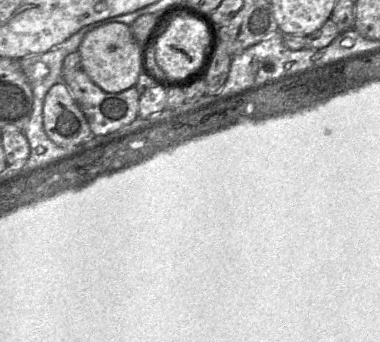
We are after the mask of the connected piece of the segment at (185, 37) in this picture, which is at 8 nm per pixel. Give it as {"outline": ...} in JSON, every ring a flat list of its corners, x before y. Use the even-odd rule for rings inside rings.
{"outline":[[176,17,156,46,158,64,174,80,184,80,196,73,210,45,205,26,191,18]]}

